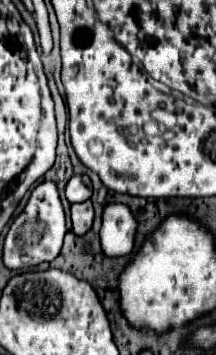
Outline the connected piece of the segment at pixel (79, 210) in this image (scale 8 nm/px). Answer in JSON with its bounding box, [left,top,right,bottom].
[70,201,94,237]

